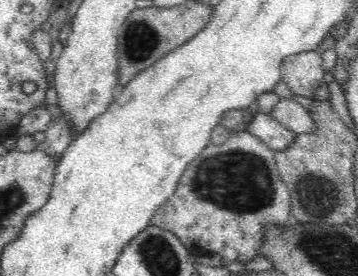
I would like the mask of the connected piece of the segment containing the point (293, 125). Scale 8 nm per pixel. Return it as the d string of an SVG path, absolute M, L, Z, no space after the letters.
M283 98L272 108L271 116L294 133L313 132L315 121L306 107L292 98Z

